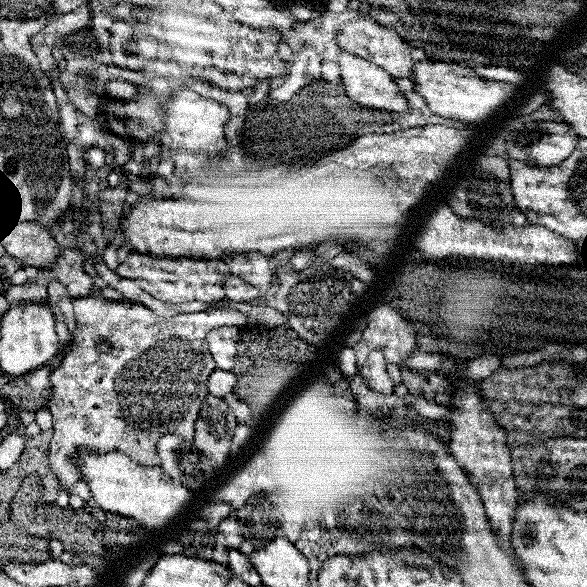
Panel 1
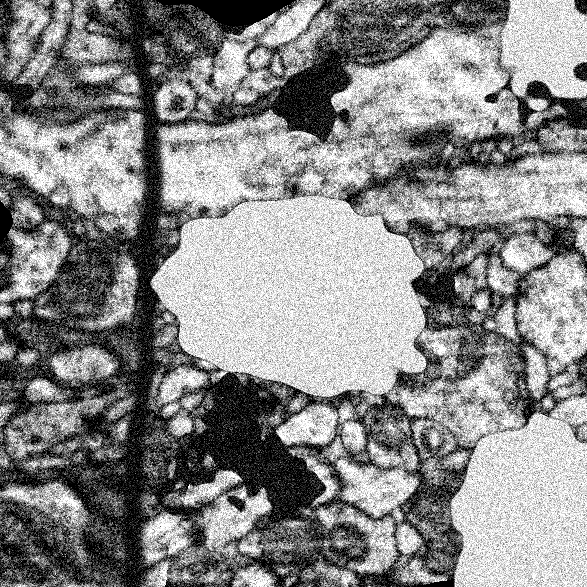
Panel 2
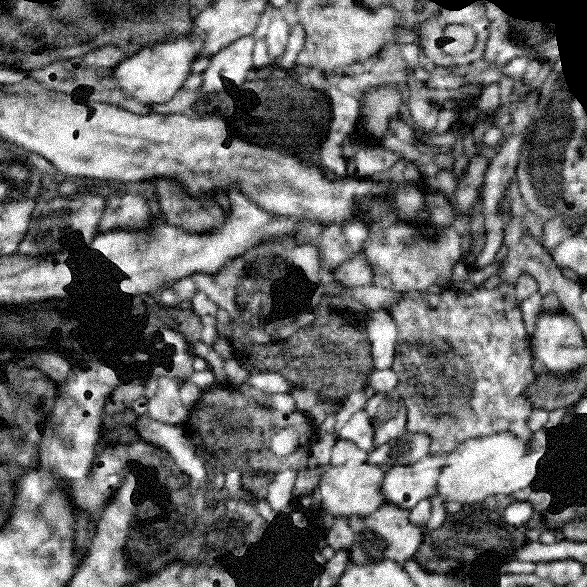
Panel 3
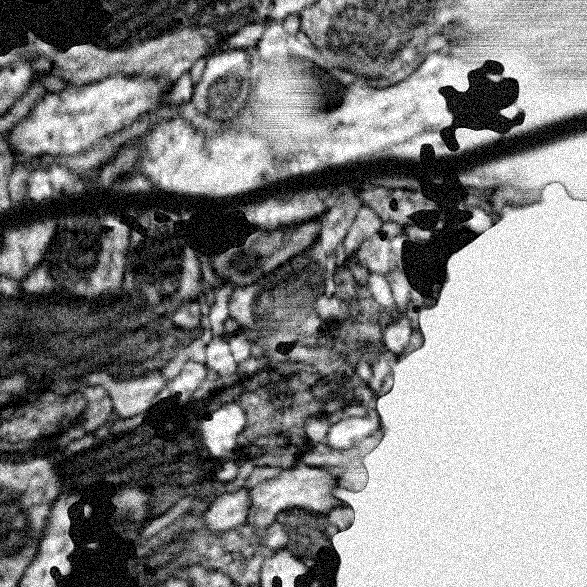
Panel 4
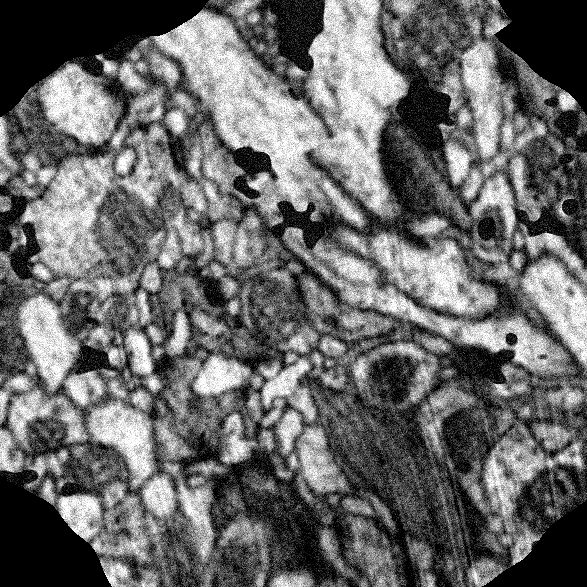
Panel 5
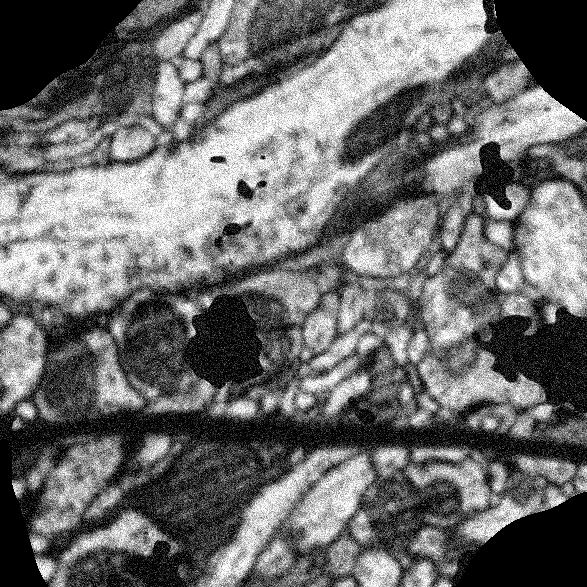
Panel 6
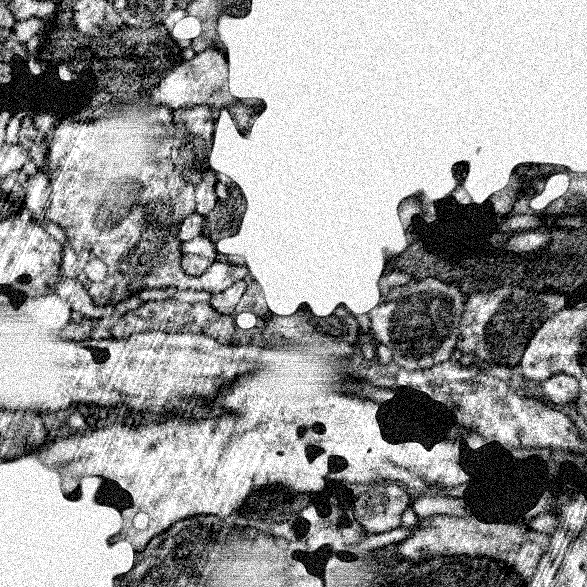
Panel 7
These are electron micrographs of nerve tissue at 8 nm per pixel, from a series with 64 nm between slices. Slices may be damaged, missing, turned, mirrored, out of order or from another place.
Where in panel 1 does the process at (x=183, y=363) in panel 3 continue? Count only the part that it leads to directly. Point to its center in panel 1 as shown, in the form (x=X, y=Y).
(x=386, y=330)

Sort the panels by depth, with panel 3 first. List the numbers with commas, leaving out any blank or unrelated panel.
3, 1, 5, 4, 7, 2, 6

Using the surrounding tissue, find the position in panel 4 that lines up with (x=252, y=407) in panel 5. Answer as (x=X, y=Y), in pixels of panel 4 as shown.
(x=227, y=389)

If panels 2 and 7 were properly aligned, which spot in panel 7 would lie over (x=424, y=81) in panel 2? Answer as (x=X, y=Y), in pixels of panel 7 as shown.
(x=151, y=494)

